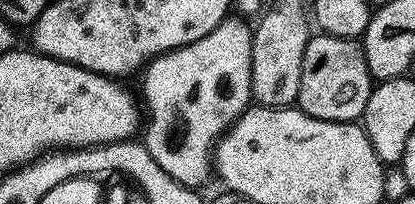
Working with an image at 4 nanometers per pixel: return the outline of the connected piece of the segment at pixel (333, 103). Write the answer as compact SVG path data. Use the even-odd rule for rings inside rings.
M319 32L311 36L302 56L300 85L297 89L296 105L310 117L325 121L357 122L368 107L372 78L364 51L357 40L349 37L331 37Z

